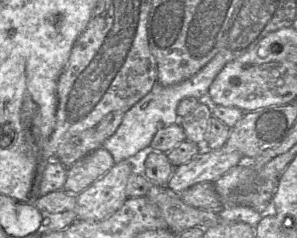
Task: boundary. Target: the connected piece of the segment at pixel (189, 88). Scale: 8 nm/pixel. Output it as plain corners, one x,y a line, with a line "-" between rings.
217,53
211,61
189,79
171,86
162,86
156,81
147,95
124,112
123,119
115,133
104,141
102,147
110,152
115,163
141,158
149,150
150,143
158,131
180,122
177,114
180,101
188,97
206,100
210,85
227,63
226,58

